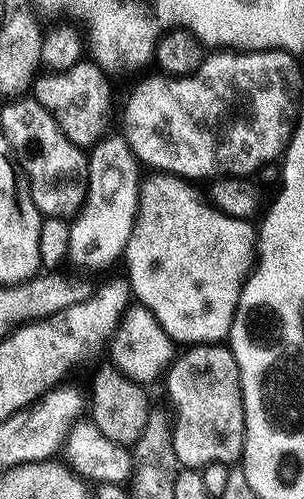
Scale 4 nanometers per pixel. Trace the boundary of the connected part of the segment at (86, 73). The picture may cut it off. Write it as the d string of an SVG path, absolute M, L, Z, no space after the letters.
M81 61L64 71L47 69L36 74L33 97L38 103L45 105L45 109L49 109L53 121L57 121L61 133L65 133L65 137L69 137L69 141L73 141L73 145L90 149L108 132L107 117L111 113L111 83L107 80L107 75L108 72L94 61Z

